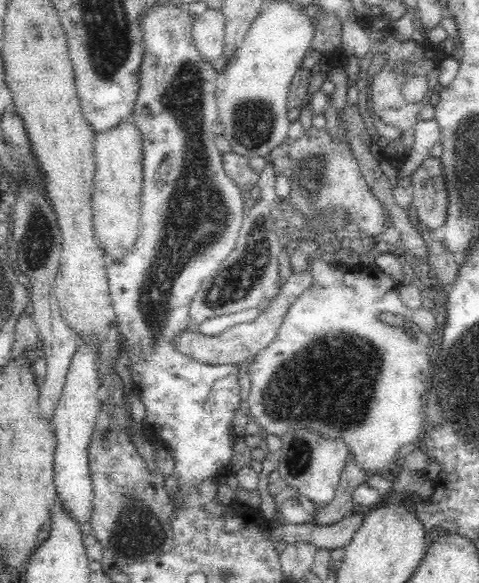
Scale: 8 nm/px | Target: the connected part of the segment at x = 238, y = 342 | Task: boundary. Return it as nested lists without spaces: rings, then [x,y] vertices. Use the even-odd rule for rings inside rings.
[[[305,269],[298,274],[292,273],[287,283],[279,285],[277,295],[272,296],[269,302],[264,305],[257,319],[249,323],[239,322],[239,324],[233,325],[215,336],[207,336],[202,334],[199,329],[192,328],[175,336],[174,346],[179,352],[208,365],[239,365],[253,360],[262,352],[262,349],[265,349],[275,339],[279,325],[283,321],[283,315],[287,313],[287,309],[291,307],[293,301],[301,293],[306,292],[312,283],[313,276],[309,269]]]

